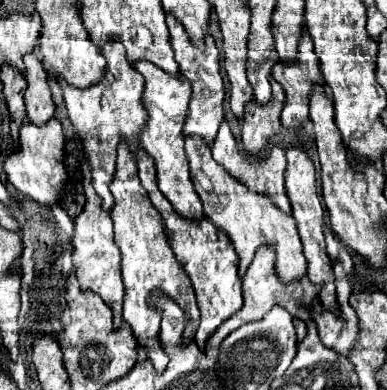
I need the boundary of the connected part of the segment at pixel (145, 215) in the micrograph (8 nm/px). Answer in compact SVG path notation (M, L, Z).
M126 144L118 146L118 160L116 160L116 174L110 184L110 192L114 196L114 208L112 208L112 220L114 220L114 232L116 232L116 242L122 252L122 278L126 282L126 296L124 296L124 320L132 328L136 340L140 344L146 344L148 348L148 358L154 364L156 372L164 372L168 364L168 356L162 350L158 342L158 330L160 330L160 312L150 308L146 298L154 288L160 288L166 296L176 300L184 312L192 316L192 320L186 326L186 336L194 336L200 320L200 312L196 306L196 296L194 288L190 284L190 278L186 276L182 264L176 260L170 240L166 234L166 226L162 224L162 218L158 210L152 206L150 198L146 196L146 190L142 188L136 172L136 160L130 156L130 150Z

